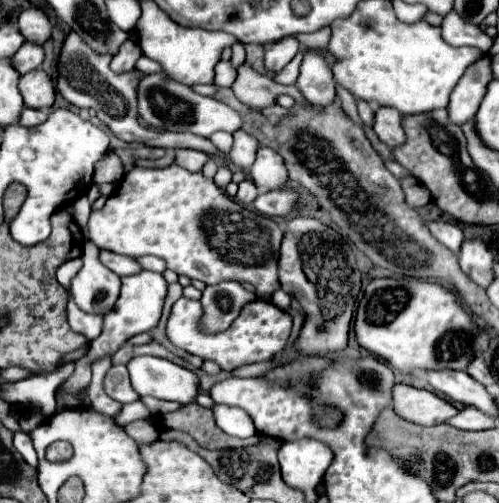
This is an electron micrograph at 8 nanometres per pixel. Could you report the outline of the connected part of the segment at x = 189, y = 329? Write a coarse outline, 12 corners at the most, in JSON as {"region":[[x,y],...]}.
{"region":[[200,300],[172,306],[170,342],[232,372],[284,350],[292,316],[272,302],[242,308],[204,334]]}

